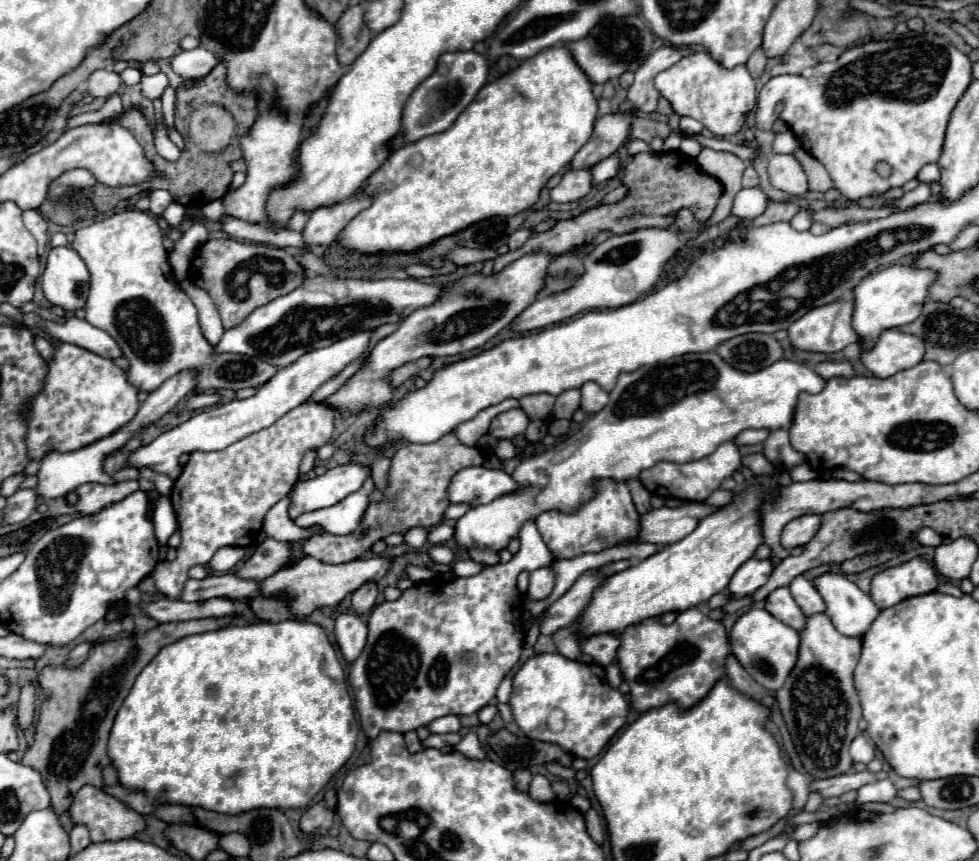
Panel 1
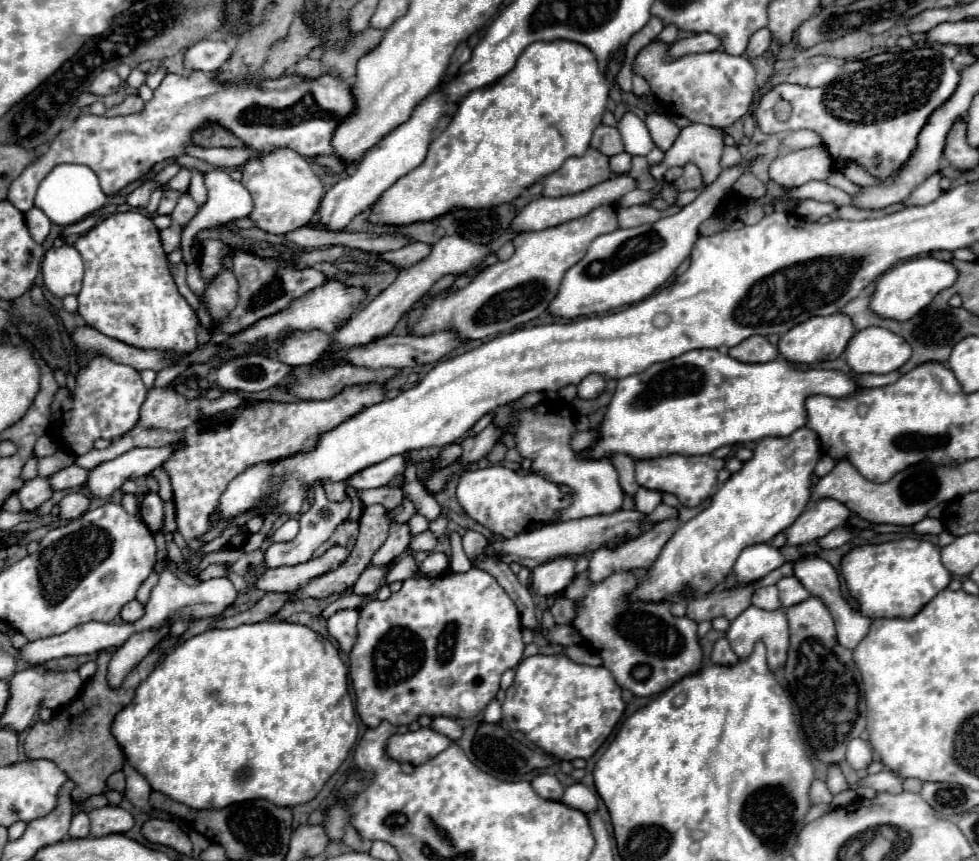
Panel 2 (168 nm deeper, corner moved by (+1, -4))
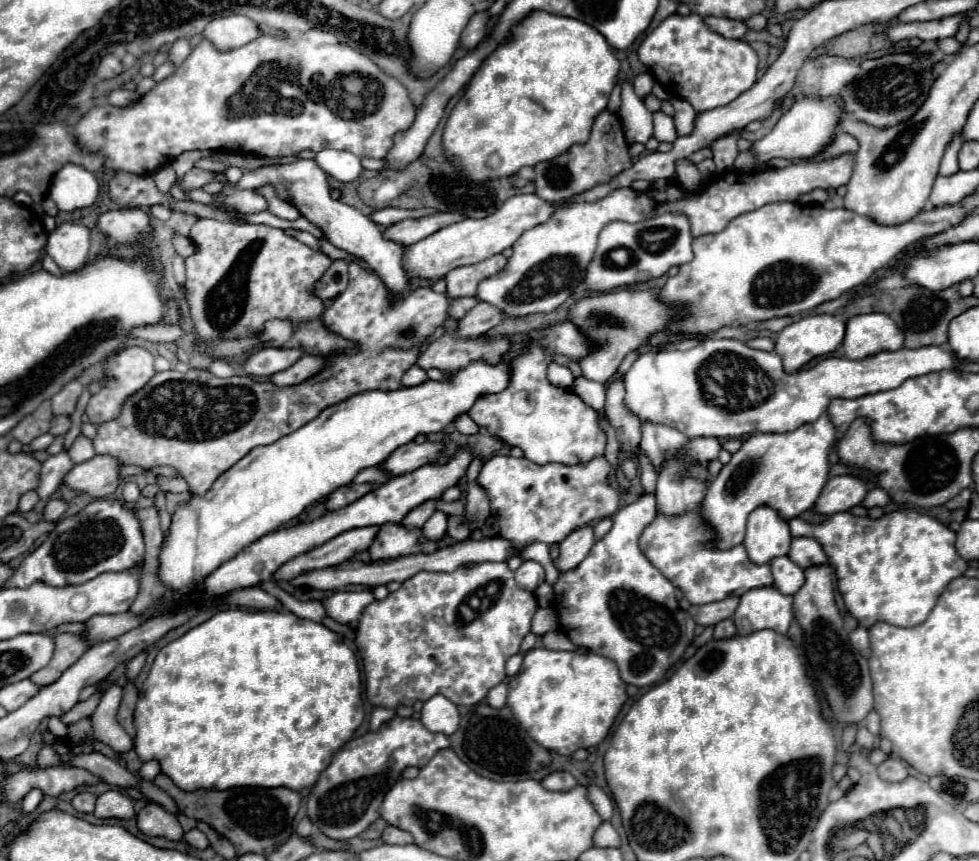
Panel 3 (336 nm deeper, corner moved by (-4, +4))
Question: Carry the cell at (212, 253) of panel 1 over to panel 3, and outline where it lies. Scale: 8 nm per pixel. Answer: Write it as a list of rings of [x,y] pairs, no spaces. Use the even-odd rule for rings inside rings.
[[[333,261],[327,273],[317,281],[315,293],[329,301],[335,299],[339,293],[343,293],[347,287],[347,261]]]

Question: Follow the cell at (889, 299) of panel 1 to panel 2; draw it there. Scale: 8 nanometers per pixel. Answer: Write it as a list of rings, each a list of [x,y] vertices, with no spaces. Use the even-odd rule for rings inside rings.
[[[916,257],[916,259],[904,261],[892,267],[890,271],[886,271],[876,281],[876,289],[870,297],[868,307],[874,315],[884,317],[884,319],[894,319],[894,321],[912,319],[914,315],[918,315],[918,311],[922,311],[934,299],[936,293],[950,287],[956,281],[956,277],[958,273],[950,263],[938,261],[934,257]]]

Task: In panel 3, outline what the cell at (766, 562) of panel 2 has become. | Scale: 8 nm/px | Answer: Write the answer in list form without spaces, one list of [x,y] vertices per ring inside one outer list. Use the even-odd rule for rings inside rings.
[[[759,505],[747,519],[747,533],[745,533],[745,549],[753,563],[763,565],[769,563],[773,557],[787,555],[791,543],[791,533],[787,521],[779,517],[773,507]]]

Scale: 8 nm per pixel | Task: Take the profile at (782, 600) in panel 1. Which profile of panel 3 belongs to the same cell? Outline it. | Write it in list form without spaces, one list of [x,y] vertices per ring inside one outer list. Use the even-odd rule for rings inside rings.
[[[701,509],[683,515],[663,515],[657,517],[643,529],[639,537],[639,549],[643,555],[677,587],[683,591],[685,599],[693,605],[705,605],[721,601],[729,595],[743,595],[755,587],[773,585],[773,575],[769,565],[755,565],[745,555],[743,545],[731,549],[717,549],[717,539],[713,527],[703,519]]]

